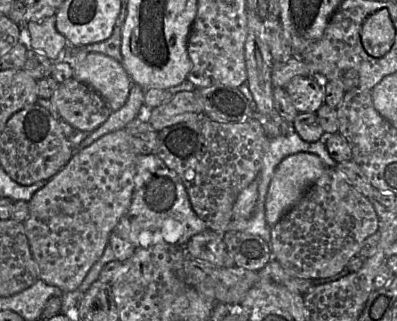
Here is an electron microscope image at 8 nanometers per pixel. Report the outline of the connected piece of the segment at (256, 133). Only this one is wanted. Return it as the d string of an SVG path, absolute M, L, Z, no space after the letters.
M203 115L159 131L156 155L180 178L194 212L205 222L208 230L224 235L233 218L233 206L239 193L259 177L267 140L263 127L255 117L241 122L220 123Z

